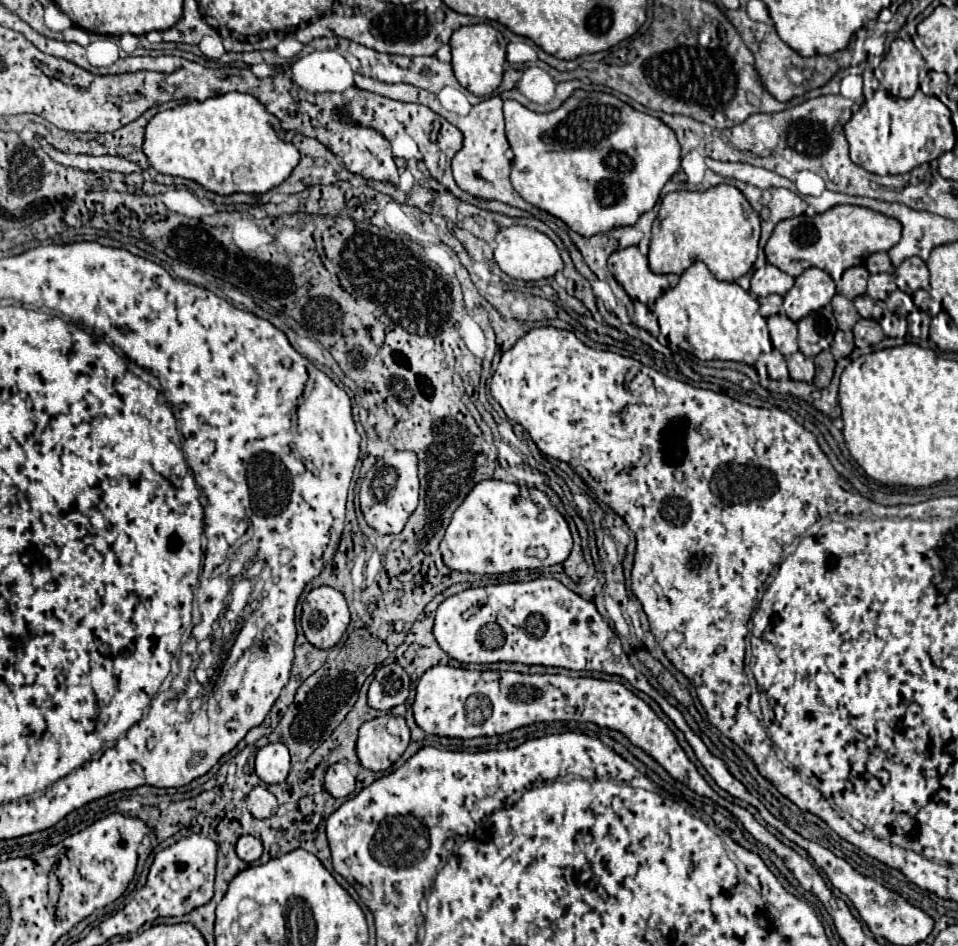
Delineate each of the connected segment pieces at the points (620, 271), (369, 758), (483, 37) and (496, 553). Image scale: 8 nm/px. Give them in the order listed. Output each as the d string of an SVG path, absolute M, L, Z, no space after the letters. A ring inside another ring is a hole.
M636 246L614 252L607 266L626 294L646 306L654 304L668 288L678 284L678 276L674 274L654 274L648 268L648 258Z
M380 716L364 722L358 730L356 754L364 768L372 772L388 770L406 750L410 730L400 716Z
M474 24L458 28L450 38L452 70L456 80L474 96L490 96L502 82L506 62L506 40L490 24Z
M484 480L454 512L440 542L442 560L450 570L474 574L504 574L510 570L534 570L554 566L568 558L572 536L566 520L536 488L520 488L500 480ZM544 548L544 560L542 560Z

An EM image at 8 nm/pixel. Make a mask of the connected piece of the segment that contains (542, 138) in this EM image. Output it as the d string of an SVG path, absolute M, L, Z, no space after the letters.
M574 90L560 108L548 114L538 114L516 100L506 100L504 118L506 136L514 152L510 174L514 190L526 202L560 218L586 238L620 226L632 226L644 212L654 208L664 184L680 170L680 144L674 130L656 116L638 112L606 92Z

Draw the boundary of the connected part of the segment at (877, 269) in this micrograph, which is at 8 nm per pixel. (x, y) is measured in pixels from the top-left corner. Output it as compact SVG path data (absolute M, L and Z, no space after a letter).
M876 252L874 256L870 256L864 264L868 268L870 274L880 274L880 272L892 272L892 262L888 258L886 252Z

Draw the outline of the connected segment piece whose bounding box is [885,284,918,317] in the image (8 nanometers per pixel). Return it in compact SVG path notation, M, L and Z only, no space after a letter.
M898 284L896 285L897 289L889 294L885 302L891 312L899 316L906 317L908 314L910 315L913 310L918 308L912 300L911 296L913 294L906 294L905 292L902 292L900 288L898 288Z

